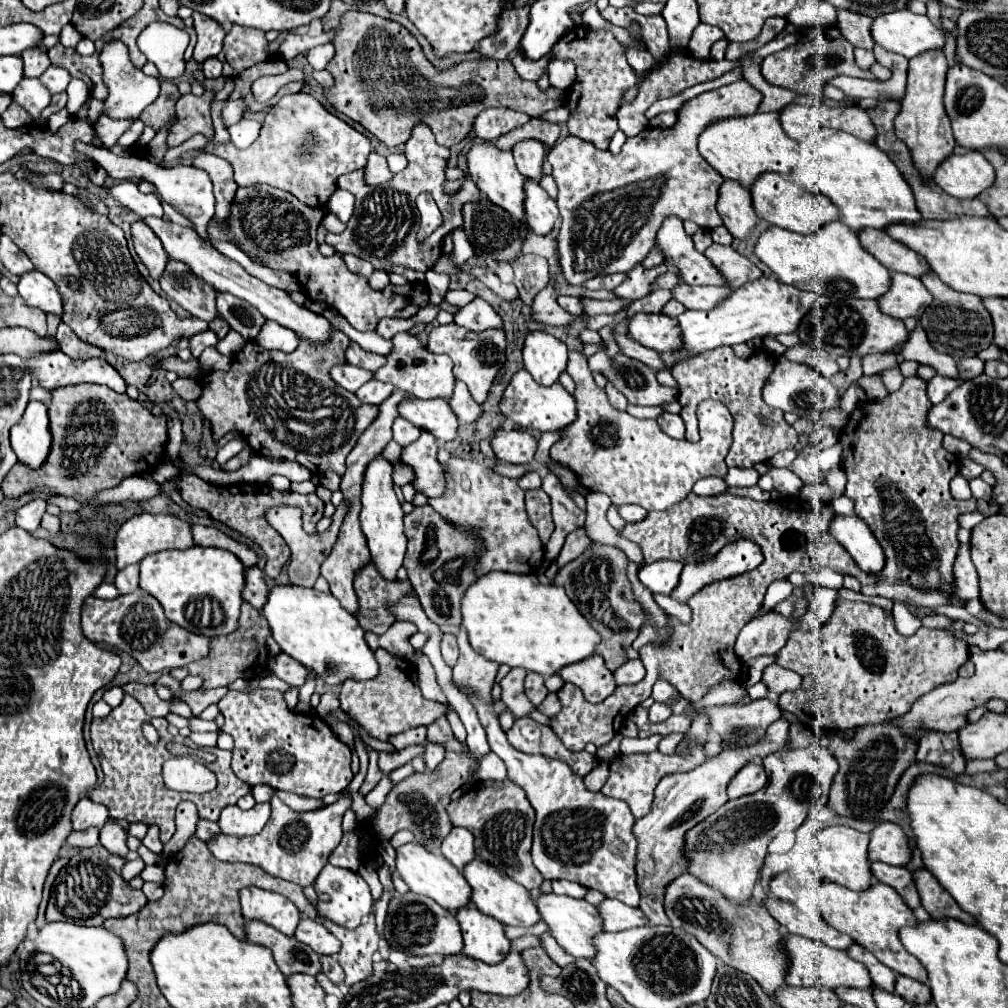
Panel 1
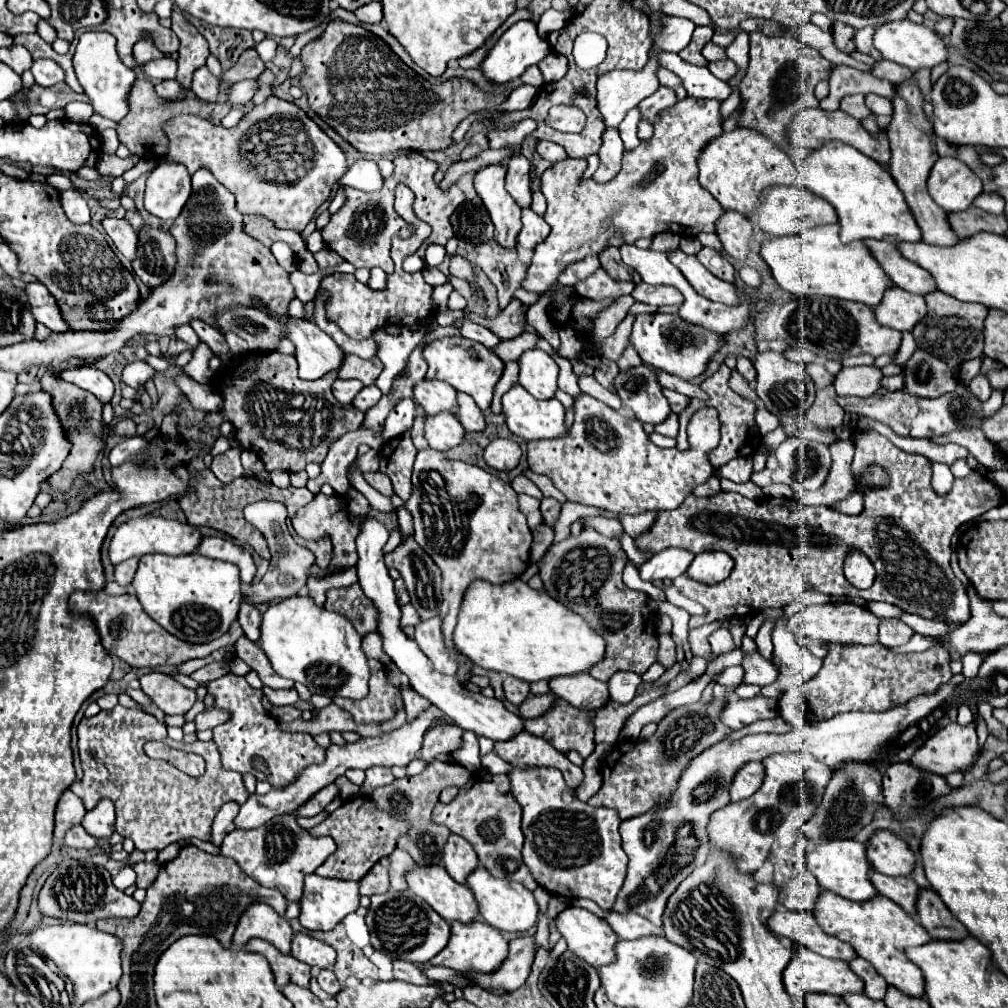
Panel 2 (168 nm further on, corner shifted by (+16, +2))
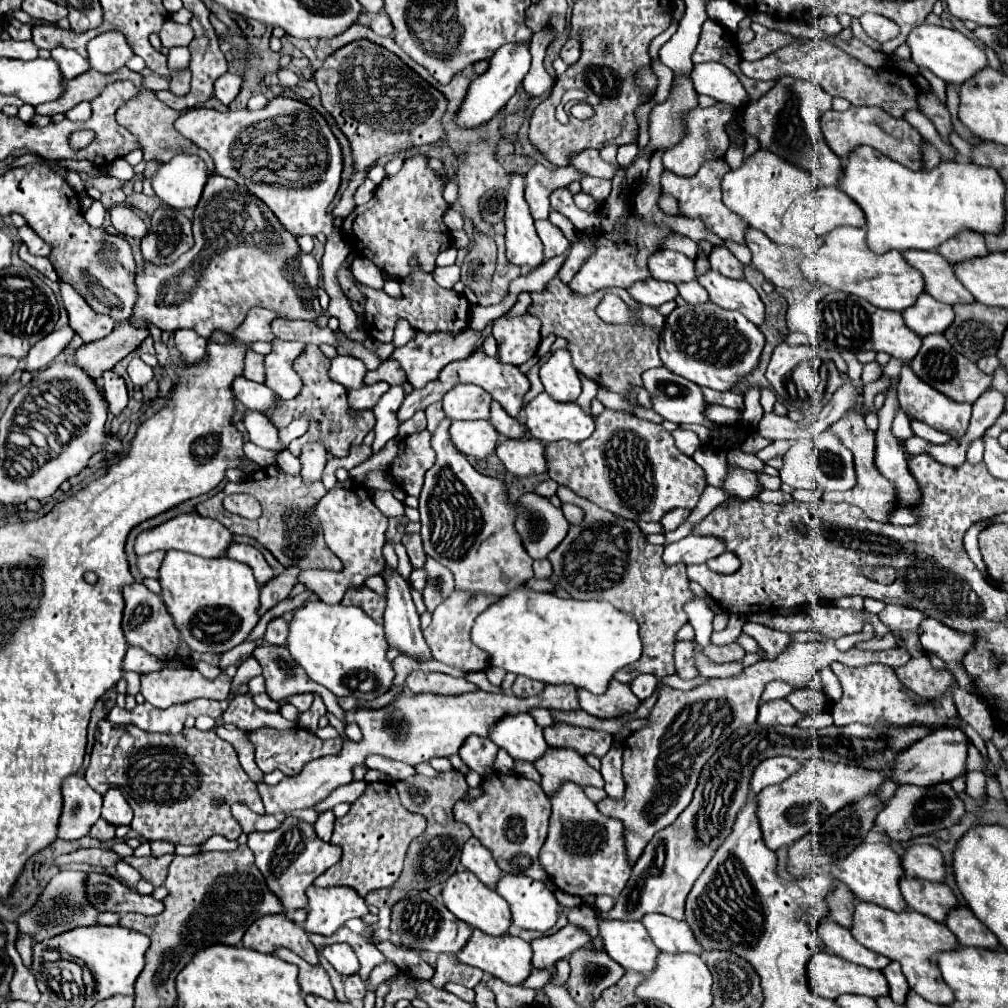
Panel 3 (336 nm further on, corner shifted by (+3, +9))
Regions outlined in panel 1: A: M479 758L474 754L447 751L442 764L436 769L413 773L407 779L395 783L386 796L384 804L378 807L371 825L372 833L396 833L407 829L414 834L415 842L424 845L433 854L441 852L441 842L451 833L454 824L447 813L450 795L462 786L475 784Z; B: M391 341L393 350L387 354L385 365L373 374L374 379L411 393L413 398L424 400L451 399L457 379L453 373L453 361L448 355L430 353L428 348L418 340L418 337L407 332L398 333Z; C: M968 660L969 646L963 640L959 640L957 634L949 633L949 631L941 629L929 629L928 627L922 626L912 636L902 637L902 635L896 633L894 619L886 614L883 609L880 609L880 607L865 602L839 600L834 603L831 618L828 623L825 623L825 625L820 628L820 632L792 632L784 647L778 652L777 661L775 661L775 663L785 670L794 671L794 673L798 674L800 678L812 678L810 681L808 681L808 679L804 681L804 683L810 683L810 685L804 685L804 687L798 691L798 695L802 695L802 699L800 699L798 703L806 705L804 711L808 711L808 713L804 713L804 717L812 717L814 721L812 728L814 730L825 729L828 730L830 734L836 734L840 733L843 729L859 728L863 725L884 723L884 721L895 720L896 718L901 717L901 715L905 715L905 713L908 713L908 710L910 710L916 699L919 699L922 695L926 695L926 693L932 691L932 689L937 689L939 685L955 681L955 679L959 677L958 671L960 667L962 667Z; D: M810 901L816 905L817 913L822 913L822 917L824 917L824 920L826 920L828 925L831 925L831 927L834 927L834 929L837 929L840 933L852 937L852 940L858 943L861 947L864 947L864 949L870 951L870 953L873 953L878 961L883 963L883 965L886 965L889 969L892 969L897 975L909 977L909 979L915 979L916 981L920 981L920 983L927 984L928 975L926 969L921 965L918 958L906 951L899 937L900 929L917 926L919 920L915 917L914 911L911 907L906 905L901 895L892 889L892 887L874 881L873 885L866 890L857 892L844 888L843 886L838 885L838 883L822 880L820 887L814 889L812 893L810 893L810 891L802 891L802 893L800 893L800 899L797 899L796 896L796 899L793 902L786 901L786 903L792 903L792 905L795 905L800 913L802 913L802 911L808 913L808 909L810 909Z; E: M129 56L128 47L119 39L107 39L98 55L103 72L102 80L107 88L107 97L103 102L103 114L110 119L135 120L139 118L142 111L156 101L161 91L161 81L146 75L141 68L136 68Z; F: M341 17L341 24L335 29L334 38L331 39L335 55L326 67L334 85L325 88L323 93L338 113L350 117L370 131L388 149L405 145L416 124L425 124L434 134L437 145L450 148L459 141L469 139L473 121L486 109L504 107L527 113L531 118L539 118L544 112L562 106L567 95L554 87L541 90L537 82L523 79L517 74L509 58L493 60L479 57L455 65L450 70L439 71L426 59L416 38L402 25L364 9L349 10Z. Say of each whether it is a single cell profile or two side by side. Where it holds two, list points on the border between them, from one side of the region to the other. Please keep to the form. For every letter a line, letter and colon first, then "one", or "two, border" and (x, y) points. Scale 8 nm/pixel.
A: one
B: one
C: one
D: one
E: one
F: one

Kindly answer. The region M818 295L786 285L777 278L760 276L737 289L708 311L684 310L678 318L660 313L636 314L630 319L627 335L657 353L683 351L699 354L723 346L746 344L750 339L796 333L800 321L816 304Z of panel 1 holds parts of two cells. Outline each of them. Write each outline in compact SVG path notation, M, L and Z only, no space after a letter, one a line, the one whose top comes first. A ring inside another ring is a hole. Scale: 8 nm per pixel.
M760 276L737 289L708 311L684 310L678 316L682 351L699 354L723 346L746 344L750 339L796 333L800 321L816 304L818 295L786 285L777 278Z
M660 313L636 314L630 319L627 335L657 353L681 351L681 329L678 318Z

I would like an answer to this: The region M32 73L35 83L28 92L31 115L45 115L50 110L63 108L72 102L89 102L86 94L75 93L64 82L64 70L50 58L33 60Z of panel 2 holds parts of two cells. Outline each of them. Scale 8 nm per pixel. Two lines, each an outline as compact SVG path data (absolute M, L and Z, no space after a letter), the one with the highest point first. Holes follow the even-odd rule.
M50 58L33 60L32 73L35 83L41 87L51 87L55 83L64 82L64 70Z
M66 82L55 83L51 87L41 87L34 83L28 92L31 115L45 115L50 110L63 108L72 102L89 102L86 94L75 93Z

